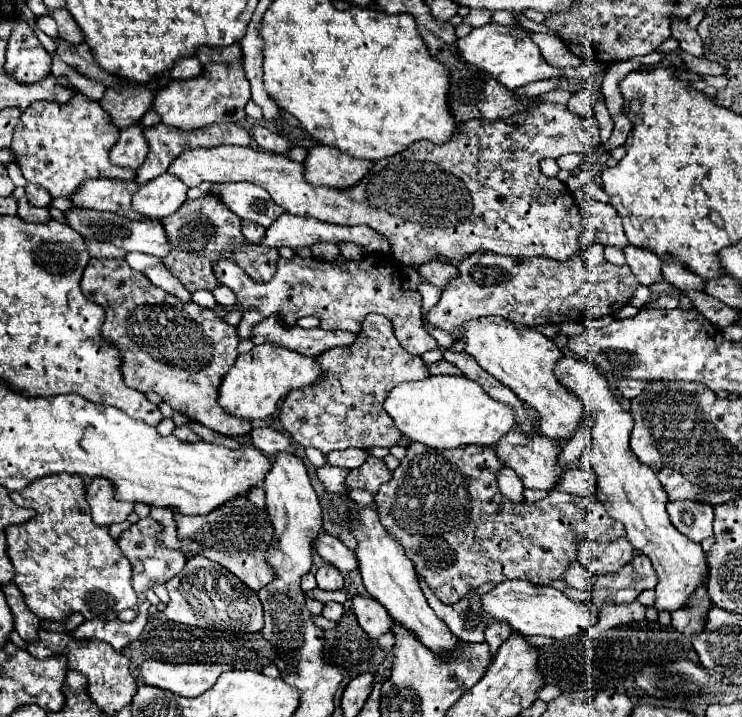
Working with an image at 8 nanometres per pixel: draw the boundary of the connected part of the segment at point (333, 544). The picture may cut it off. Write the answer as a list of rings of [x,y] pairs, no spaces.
[[[320,533],[320,535],[314,537],[314,543],[312,545],[314,545],[316,553],[322,557],[324,563],[334,565],[342,573],[352,571],[352,569],[358,569],[356,557],[346,549],[346,545],[338,537],[332,537],[328,533]]]

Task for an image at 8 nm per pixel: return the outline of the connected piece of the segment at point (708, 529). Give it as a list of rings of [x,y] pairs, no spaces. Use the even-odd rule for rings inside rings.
[[[672,501],[668,503],[668,515],[672,525],[686,535],[690,541],[700,543],[706,537],[712,537],[712,507],[698,501]]]

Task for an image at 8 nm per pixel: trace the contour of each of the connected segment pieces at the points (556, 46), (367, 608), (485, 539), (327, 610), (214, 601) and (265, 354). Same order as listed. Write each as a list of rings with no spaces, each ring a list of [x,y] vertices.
[[[532,31],[530,35],[534,43],[538,43],[545,61],[551,66],[557,67],[557,64],[564,64],[565,67],[577,68],[584,63],[582,59],[572,55],[558,37],[548,35],[548,33],[536,33],[536,31]]]
[[[354,595],[352,597],[352,609],[356,613],[358,625],[368,633],[368,637],[378,639],[382,633],[386,633],[392,625],[392,617],[388,611],[372,597],[366,595]]]
[[[412,443],[406,449],[406,457],[400,461],[400,465],[394,469],[394,477],[384,483],[380,487],[380,491],[376,493],[376,505],[378,505],[378,513],[380,513],[380,523],[384,525],[384,529],[388,529],[390,537],[394,537],[396,541],[400,541],[400,545],[406,551],[406,557],[414,563],[416,573],[428,583],[428,587],[432,589],[432,593],[446,605],[460,601],[468,589],[476,589],[480,585],[484,585],[486,581],[494,581],[494,583],[502,583],[506,579],[526,579],[530,583],[538,583],[538,585],[550,585],[552,579],[562,579],[562,573],[566,569],[566,565],[578,557],[578,545],[574,543],[576,535],[582,535],[588,541],[614,541],[618,537],[624,535],[624,527],[618,521],[612,521],[612,517],[608,517],[604,505],[600,505],[598,497],[578,497],[578,495],[568,495],[568,493],[558,493],[558,491],[550,491],[550,495],[538,503],[512,503],[508,501],[496,485],[496,473],[502,469],[500,459],[496,457],[494,449],[484,449],[480,445],[462,445],[456,449],[430,449],[422,443]]]
[[[326,603],[322,615],[330,621],[340,621],[344,615],[344,605],[342,603]]]
[[[206,557],[188,559],[184,569],[166,583],[166,589],[170,593],[170,603],[164,609],[164,615],[170,621],[232,633],[260,631],[264,625],[262,605],[256,593],[248,589],[248,585],[244,585],[238,577],[228,573],[228,569]]]
[[[274,343],[254,345],[248,353],[238,355],[232,369],[224,375],[218,389],[218,403],[226,413],[234,417],[248,421],[266,419],[276,411],[276,403],[280,397],[286,397],[292,389],[310,385],[316,377],[320,377],[320,367],[312,357]]]

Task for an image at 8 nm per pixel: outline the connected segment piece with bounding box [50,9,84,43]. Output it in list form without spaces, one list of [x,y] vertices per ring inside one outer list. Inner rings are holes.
[[[50,9],[50,15],[54,17],[56,25],[58,25],[58,35],[70,43],[82,43],[84,37],[76,25],[76,21],[72,19],[72,15],[66,9]]]

